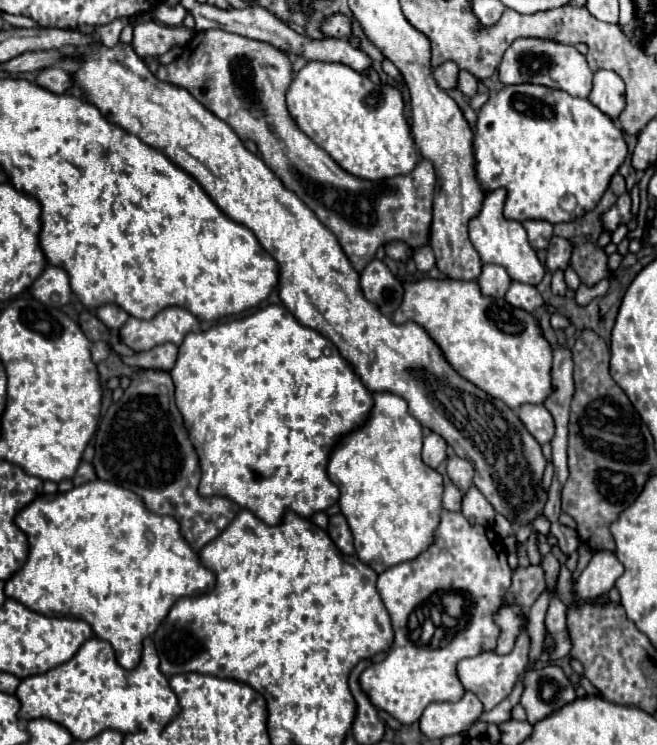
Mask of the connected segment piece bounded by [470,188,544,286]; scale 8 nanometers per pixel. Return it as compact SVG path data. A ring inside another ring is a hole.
M496 188L496 190L490 190L484 194L480 212L470 220L470 240L476 248L476 252L480 254L482 262L500 264L506 268L506 272L510 274L512 280L536 286L544 276L544 268L542 268L540 260L536 258L534 248L528 244L528 236L526 236L524 226L516 220L504 218L504 214L502 214L504 202L506 202L506 190L504 188Z

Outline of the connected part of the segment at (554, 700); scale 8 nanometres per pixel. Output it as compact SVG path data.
M554 664L544 668L528 668L522 674L522 684L524 694L520 704L524 706L530 724L546 718L546 714L576 698L564 670Z

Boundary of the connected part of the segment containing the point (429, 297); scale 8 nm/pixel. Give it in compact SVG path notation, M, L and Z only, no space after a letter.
M422 278L416 282L402 282L404 284L404 300L396 308L392 322L394 324L404 324L408 320L420 324L430 338L438 344L442 350L446 362L468 382L490 394L492 398L498 398L506 402L510 408L518 408L526 402L532 404L542 404L546 396L550 394L550 368L552 368L552 352L550 344L542 336L542 330L538 328L538 322L534 320L532 314L526 310L518 310L510 306L502 298L492 298L484 296L480 292L480 286L476 280L464 282L464 280L452 280L452 278Z

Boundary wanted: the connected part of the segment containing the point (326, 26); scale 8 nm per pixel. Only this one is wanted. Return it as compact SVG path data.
M336 14L336 16L332 16L328 22L322 24L322 30L324 30L326 36L332 36L332 38L344 38L344 36L350 34L352 24L350 24L350 20L348 20L346 16Z

